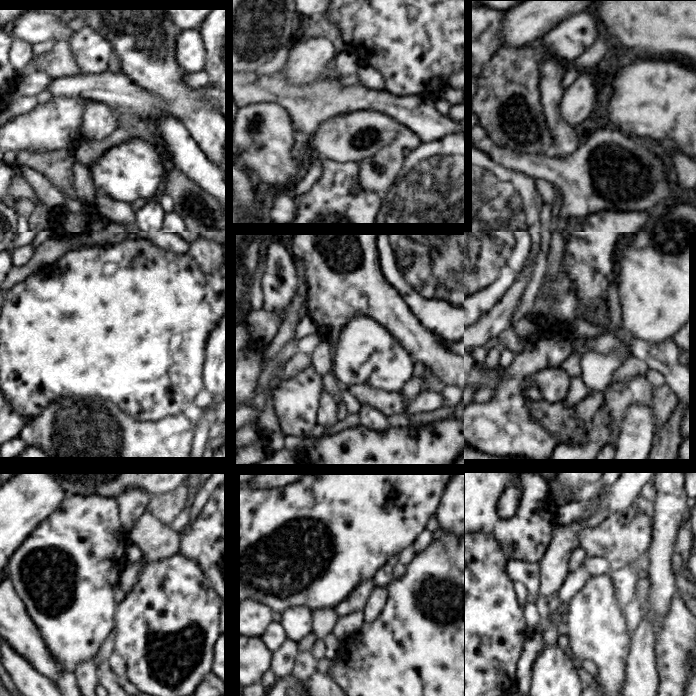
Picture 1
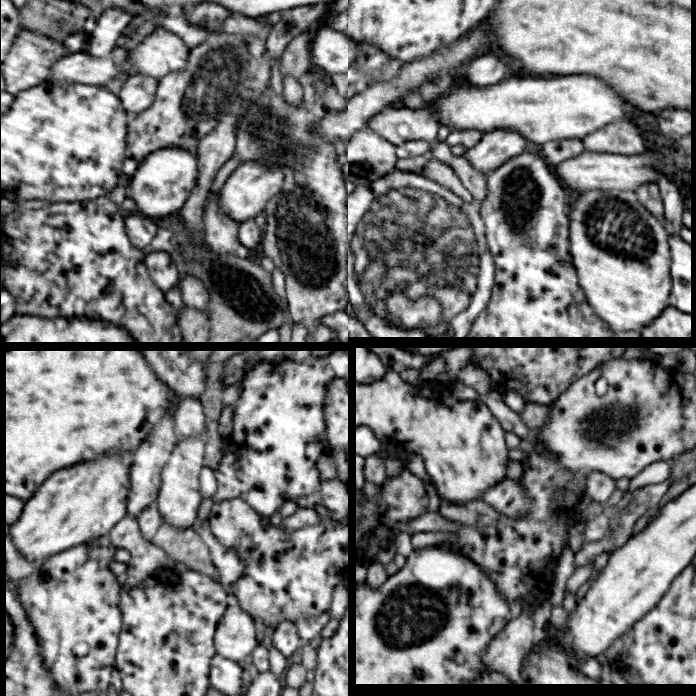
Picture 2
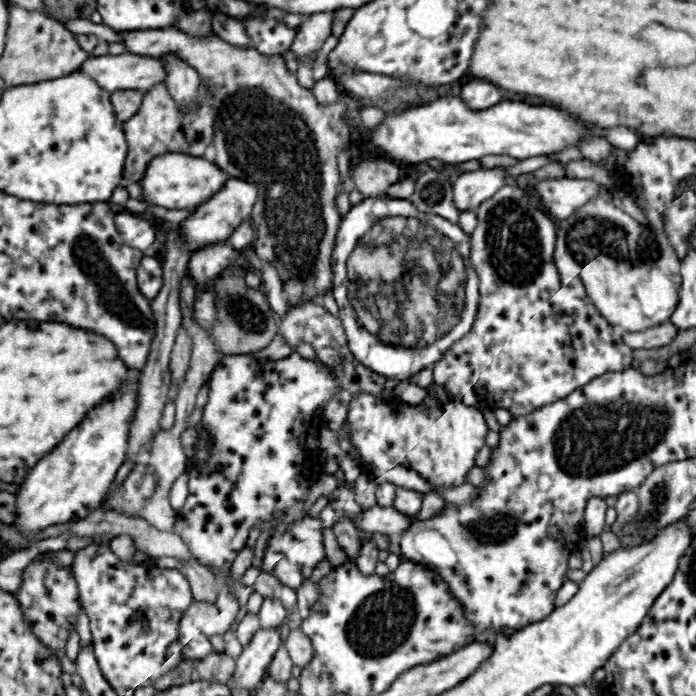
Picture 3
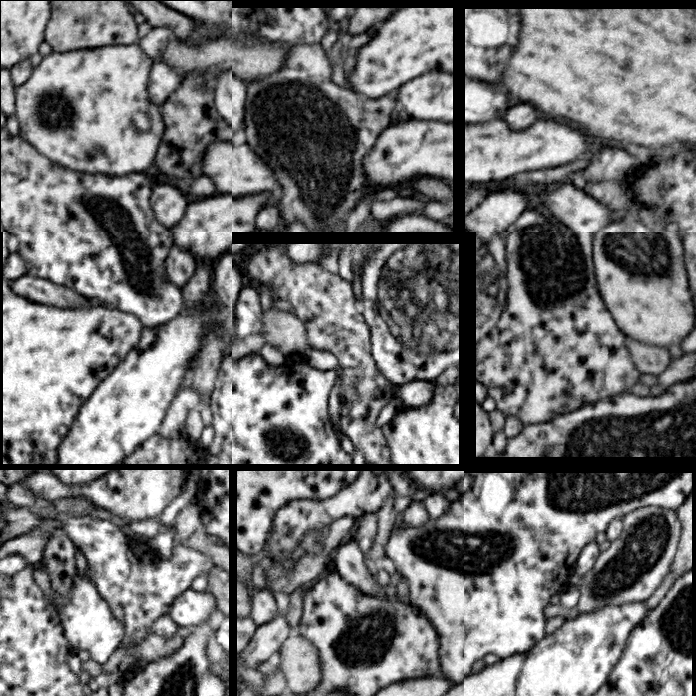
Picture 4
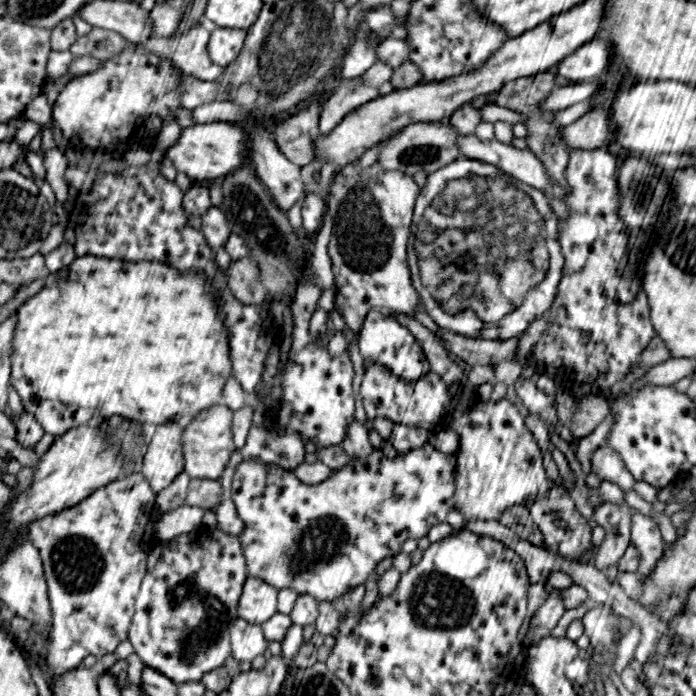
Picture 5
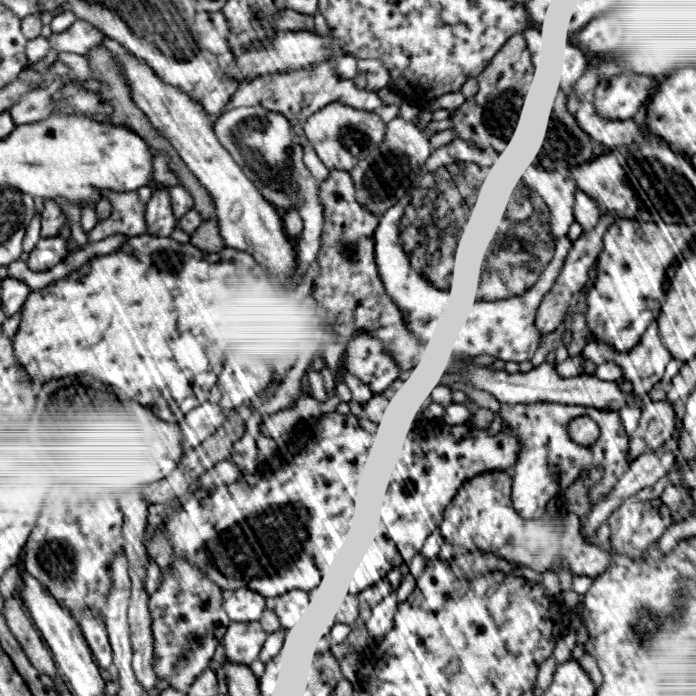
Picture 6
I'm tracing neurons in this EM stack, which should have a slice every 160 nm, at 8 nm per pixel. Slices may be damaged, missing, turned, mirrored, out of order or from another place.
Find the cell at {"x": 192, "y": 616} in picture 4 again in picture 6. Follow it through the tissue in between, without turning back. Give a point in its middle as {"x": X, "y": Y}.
{"x": 243, "y": 605}

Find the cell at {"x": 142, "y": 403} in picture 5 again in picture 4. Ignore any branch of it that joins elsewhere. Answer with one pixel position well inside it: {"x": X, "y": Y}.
{"x": 7, "y": 375}

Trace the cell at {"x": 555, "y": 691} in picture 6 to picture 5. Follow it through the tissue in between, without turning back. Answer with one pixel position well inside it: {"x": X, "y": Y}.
{"x": 545, "y": 662}

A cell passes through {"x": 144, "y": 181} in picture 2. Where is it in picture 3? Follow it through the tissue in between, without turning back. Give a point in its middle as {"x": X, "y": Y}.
{"x": 175, "y": 181}

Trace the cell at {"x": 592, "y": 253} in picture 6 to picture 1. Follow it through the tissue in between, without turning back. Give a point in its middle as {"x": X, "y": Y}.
{"x": 491, "y": 326}

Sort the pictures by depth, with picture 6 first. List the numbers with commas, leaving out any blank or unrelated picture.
6, 1, 5, 2, 3, 4

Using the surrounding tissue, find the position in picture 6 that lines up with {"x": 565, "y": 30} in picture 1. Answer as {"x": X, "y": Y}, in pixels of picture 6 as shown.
{"x": 585, "y": 36}

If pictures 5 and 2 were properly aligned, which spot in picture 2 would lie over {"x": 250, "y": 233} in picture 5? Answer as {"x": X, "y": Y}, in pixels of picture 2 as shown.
{"x": 192, "y": 267}

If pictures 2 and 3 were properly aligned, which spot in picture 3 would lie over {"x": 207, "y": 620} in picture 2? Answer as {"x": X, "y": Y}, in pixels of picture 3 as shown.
{"x": 176, "y": 615}

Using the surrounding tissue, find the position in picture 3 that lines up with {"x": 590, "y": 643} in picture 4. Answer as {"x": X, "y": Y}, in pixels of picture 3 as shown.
{"x": 608, "y": 606}

